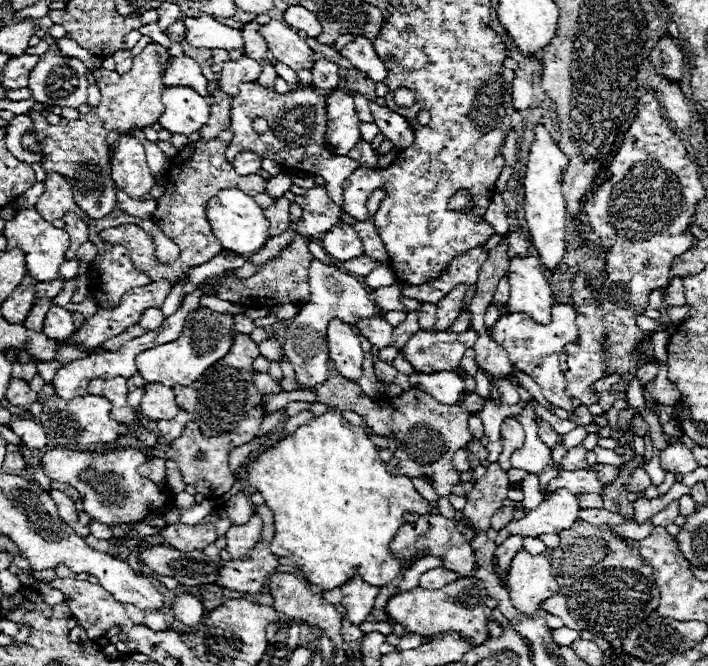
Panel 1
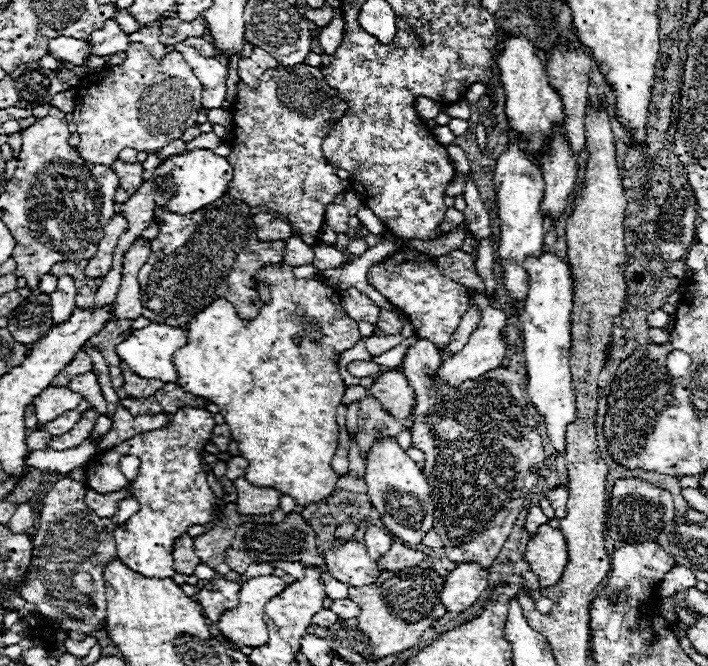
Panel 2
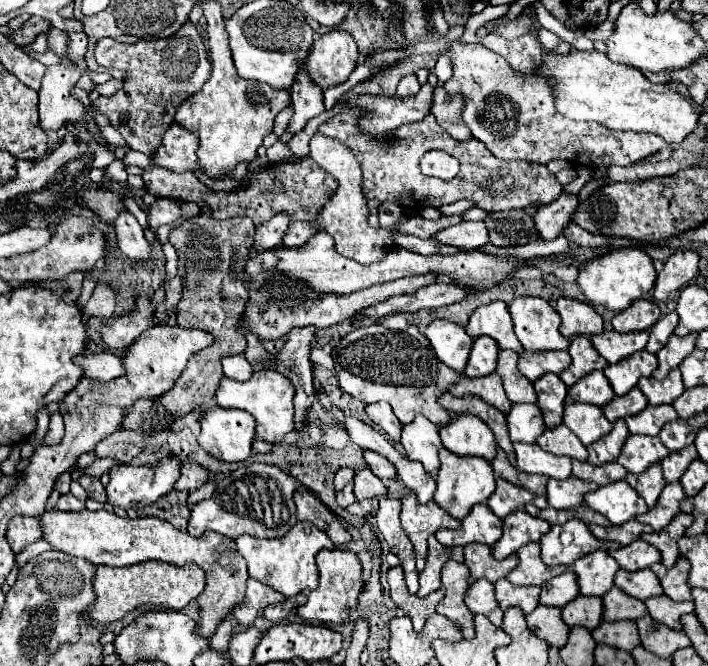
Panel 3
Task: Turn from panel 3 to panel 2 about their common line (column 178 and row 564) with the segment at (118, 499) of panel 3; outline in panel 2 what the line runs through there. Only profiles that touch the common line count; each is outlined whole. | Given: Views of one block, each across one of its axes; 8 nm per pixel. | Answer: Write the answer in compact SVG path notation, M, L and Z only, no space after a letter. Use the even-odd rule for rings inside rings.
M460 564L446 576L442 590L442 604L448 612L468 610L478 596L488 588L488 572L478 564Z

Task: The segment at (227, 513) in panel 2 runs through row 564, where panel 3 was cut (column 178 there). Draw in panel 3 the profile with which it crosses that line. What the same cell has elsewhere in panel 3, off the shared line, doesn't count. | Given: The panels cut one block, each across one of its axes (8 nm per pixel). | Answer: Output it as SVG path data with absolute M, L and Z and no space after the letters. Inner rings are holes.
M160 198L148 210L148 226L150 226L150 230L156 230L164 224L174 224L180 216L198 216L198 210L200 208L194 202L186 202L186 204L178 206L172 200Z

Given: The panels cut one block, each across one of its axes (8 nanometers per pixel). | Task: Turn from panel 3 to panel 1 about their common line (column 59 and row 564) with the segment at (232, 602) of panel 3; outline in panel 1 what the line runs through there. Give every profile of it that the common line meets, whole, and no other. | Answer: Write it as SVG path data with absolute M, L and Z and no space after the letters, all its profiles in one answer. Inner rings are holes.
M524 548L514 556L508 570L508 594L512 606L526 616L536 616L542 600L558 592L552 566L544 556L530 556Z

